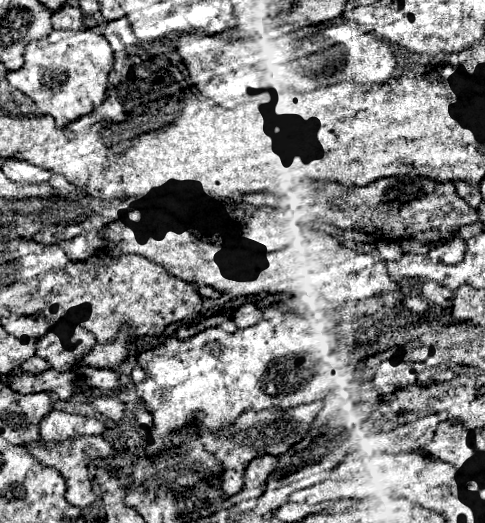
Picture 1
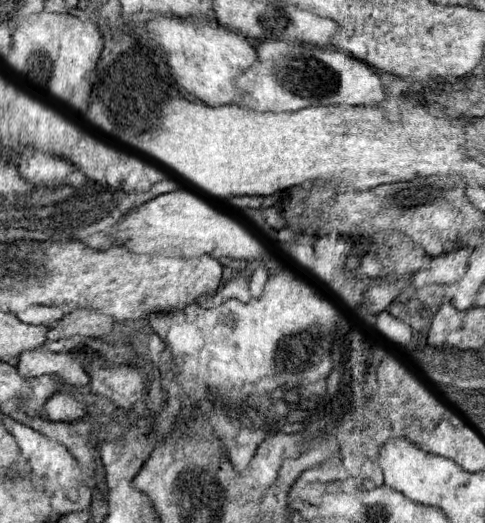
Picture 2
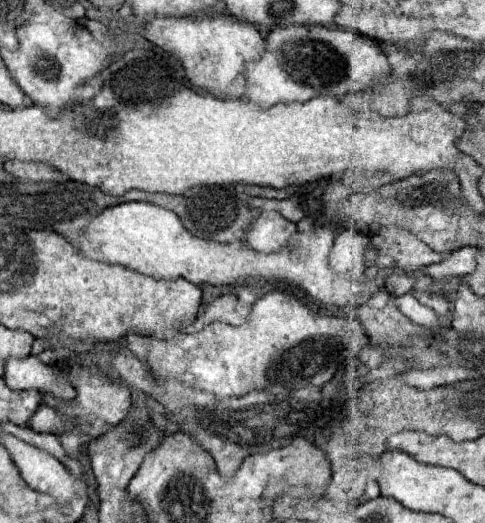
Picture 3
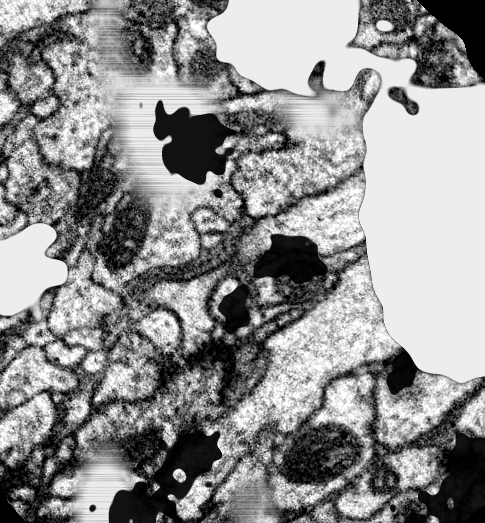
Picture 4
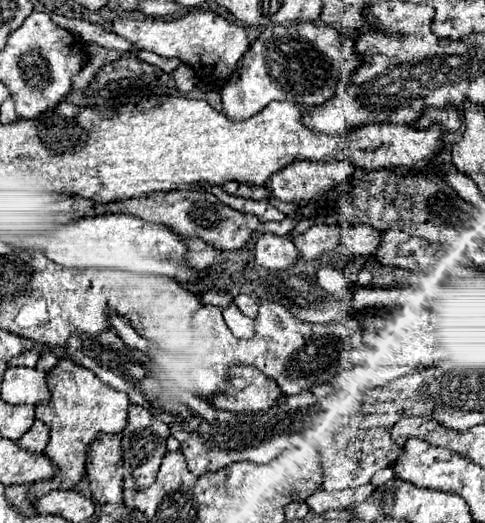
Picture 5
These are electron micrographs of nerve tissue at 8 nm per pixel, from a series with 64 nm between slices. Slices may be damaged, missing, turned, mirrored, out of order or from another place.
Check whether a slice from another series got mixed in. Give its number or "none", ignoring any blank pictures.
none

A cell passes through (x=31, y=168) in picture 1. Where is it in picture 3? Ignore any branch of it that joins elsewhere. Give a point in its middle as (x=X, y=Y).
(x=27, y=173)

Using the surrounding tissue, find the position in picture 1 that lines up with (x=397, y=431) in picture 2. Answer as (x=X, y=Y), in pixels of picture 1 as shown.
(x=390, y=439)

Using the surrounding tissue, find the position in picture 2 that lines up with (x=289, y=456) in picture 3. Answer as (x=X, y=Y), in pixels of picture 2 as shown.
(x=302, y=441)

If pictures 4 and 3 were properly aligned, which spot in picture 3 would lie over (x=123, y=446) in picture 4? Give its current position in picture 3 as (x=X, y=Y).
(x=454, y=207)

